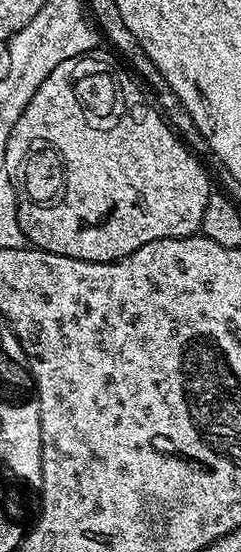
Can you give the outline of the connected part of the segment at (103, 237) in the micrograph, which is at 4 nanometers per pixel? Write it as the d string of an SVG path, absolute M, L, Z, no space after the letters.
M85 54L66 58L38 86L34 98L26 106L26 110L20 115L24 122L34 122L35 128L48 128L48 136L58 136L60 140L60 208L58 210L34 210L30 204L16 204L16 213L18 214L18 226L22 230L25 241L33 248L41 248L54 254L62 254L66 258L78 258L86 262L98 262L99 264L109 264L115 260L126 258L138 250L138 246L146 246L146 242L158 242L166 238L178 238L179 236L194 236L200 232L200 223L202 222L202 210L206 210L208 193L208 176L204 173L204 168L188 153L188 148L179 140L177 133L171 124L164 119L159 108L155 103L150 102L149 97L140 93L141 85L135 79L128 80L129 69L127 67L119 68L112 60L107 60L101 54Z

